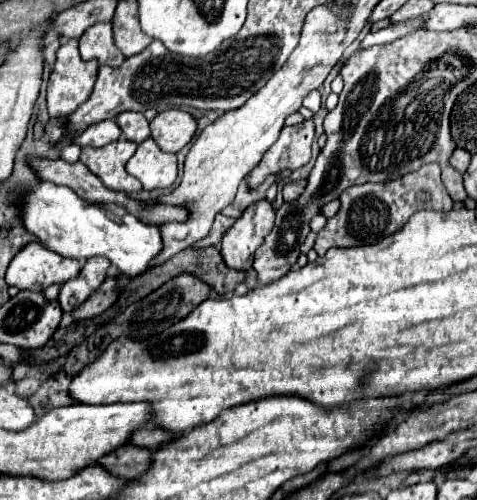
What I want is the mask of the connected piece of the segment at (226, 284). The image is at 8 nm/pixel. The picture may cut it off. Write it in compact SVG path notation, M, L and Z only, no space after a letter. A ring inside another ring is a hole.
M205 247L205 249L185 249L185 251L177 253L175 257L171 257L167 263L159 265L159 267L155 267L155 269L151 269L151 271L147 271L143 277L137 277L137 279L133 279L133 281L137 281L137 283L143 281L143 293L139 293L139 297L141 297L141 295L145 297L145 295L149 295L151 291L159 289L163 283L167 283L169 279L173 279L173 277L177 277L177 275L181 275L181 273L191 273L191 275L199 277L199 279L205 281L211 289L215 289L221 297L229 297L229 295L233 293L233 289L245 279L245 273L243 273L243 271L235 271L235 269L229 269L229 267L225 265L219 249L215 249L215 247Z

